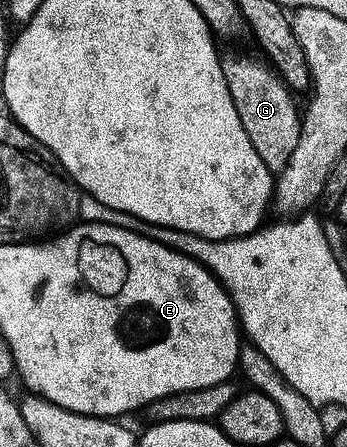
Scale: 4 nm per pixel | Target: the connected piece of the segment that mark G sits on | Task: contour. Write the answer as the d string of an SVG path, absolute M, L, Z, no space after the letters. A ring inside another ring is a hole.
M242 55L225 56L222 70L248 139L252 140L256 153L271 173L280 175L290 165L302 134L302 113L294 103L293 92L277 72L260 59Z

